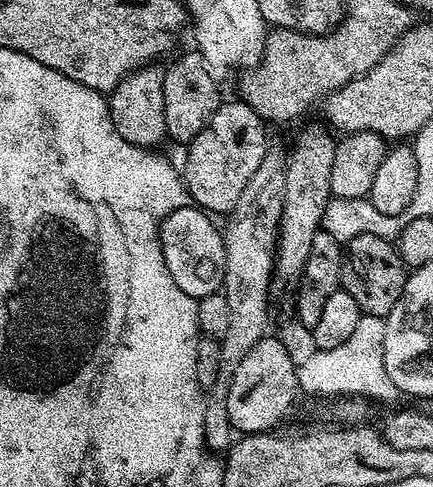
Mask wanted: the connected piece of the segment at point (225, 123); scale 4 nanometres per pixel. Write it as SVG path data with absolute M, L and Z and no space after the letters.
M220 102L205 129L201 129L186 148L187 160L183 167L181 163L181 178L187 186L190 202L216 216L234 211L245 185L249 185L253 173L257 173L257 165L261 165L268 153L266 130L262 117L249 104Z

